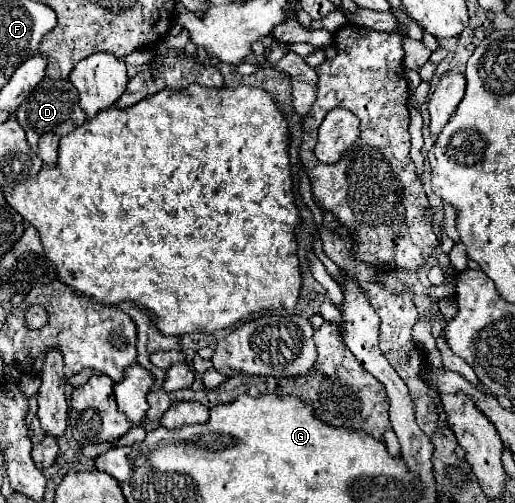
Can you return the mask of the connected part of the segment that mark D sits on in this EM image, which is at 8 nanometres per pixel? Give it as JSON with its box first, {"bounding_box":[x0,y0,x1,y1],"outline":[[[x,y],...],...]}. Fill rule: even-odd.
{"bounding_box":[16,78,86,166],"outline":[[[44,78],[30,92],[30,96],[20,104],[16,116],[18,116],[20,126],[26,132],[26,140],[30,144],[32,152],[36,152],[36,156],[46,166],[54,166],[56,164],[58,142],[60,142],[60,136],[62,136],[62,130],[68,134],[76,126],[84,124],[84,120],[86,120],[84,112],[78,106],[78,92],[76,92],[76,88],[68,80],[52,80],[52,78]]]}

